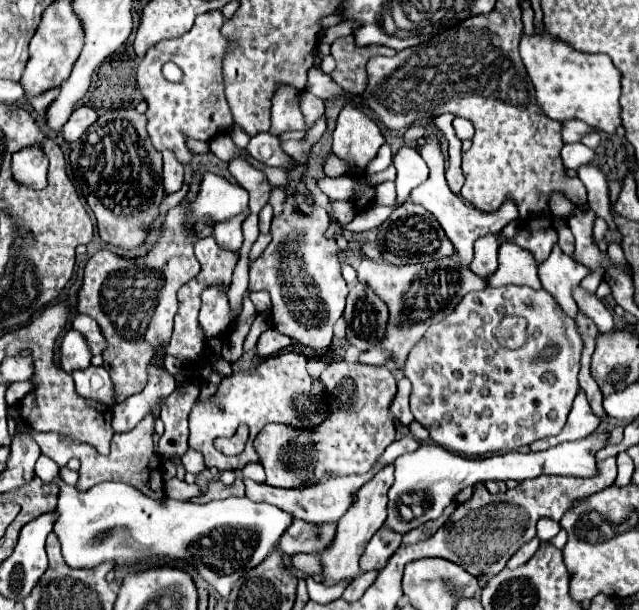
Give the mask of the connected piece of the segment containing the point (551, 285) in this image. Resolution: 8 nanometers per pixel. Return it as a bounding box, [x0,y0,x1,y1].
[539,244,589,319]

